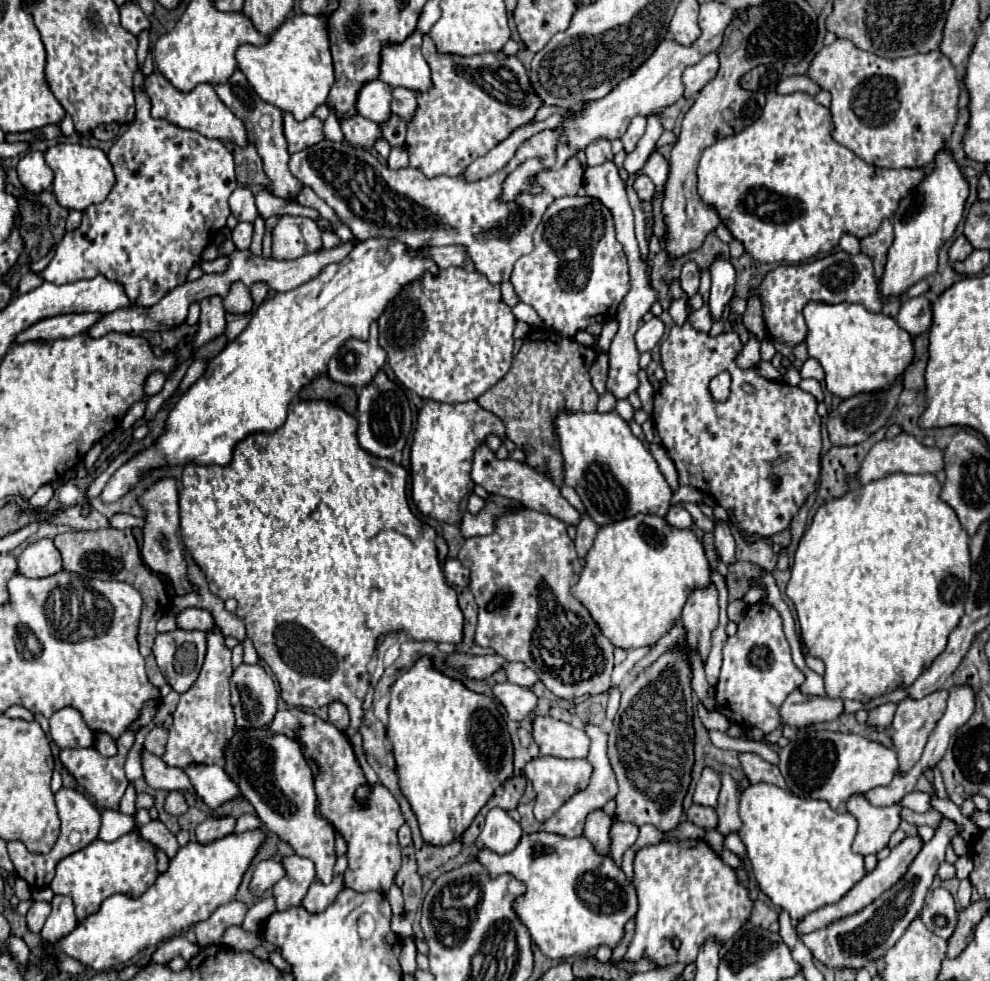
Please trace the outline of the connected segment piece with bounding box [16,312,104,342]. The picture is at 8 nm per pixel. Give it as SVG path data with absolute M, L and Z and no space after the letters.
M80 312L80 314L60 314L46 320L36 322L22 334L18 334L16 342L28 342L28 340L54 340L54 338L72 338L76 334L84 334L90 326L94 326L100 318L104 318L98 312Z

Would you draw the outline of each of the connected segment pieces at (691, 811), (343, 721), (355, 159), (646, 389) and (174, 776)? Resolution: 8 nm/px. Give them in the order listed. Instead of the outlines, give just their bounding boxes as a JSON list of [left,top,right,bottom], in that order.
[[686,804,718,828],[328,702,348,732],[290,130,586,284],[638,370,654,414],[140,750,194,790]]

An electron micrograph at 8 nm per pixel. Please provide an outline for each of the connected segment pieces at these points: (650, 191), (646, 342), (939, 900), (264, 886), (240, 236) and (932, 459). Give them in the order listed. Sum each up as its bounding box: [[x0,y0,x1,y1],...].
[[634,176,656,200],[636,316,664,352],[920,888,958,940],[250,860,286,896],[232,222,254,250],[858,432,942,484]]

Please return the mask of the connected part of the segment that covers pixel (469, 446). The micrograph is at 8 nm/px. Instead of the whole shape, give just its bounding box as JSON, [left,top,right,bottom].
[412,400,504,524]

